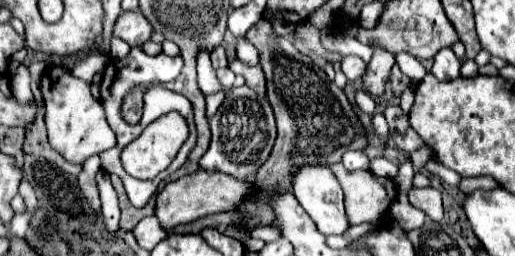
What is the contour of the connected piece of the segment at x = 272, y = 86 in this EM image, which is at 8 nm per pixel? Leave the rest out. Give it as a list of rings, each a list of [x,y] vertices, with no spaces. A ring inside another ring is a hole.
[[[268,20],[256,22],[246,32],[246,38],[260,52],[260,66],[266,74],[268,84],[268,100],[272,104],[278,124],[278,138],[272,148],[272,154],[264,162],[264,166],[260,166],[256,176],[256,184],[260,186],[260,198],[256,202],[240,206],[236,212],[212,214],[190,224],[180,224],[172,230],[174,234],[200,234],[202,228],[212,226],[226,236],[242,240],[244,234],[254,226],[270,226],[274,222],[274,212],[268,204],[268,198],[290,188],[292,174],[298,166],[332,166],[340,162],[346,150],[364,150],[368,146],[366,130],[360,124],[356,112],[352,110],[352,104],[348,102],[346,94],[336,88],[336,84],[328,80],[326,74],[322,74],[322,68],[314,68],[314,62],[308,56],[300,54],[292,46],[292,40],[276,36]]]

